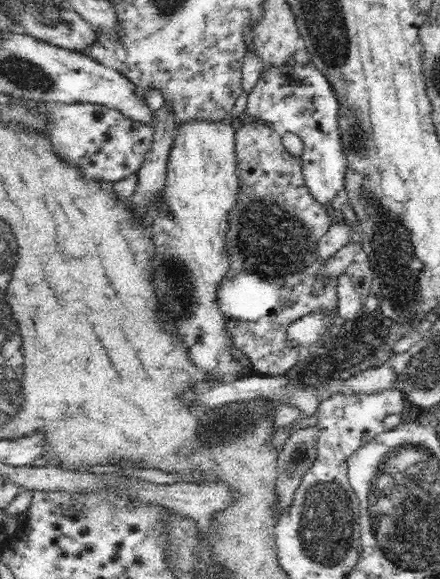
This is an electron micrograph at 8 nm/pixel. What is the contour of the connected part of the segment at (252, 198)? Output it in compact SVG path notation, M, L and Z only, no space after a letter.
M260 120L243 124L235 133L234 139L235 148L237 148L236 180L241 182L241 190L237 190L237 202L235 202L233 210L229 210L228 232L225 234L224 239L224 252L228 256L228 270L216 286L216 304L219 305L220 312L224 320L227 321L225 329L227 329L228 336L231 337L232 344L248 357L249 362L252 364L253 373L279 377L283 376L295 364L299 364L301 360L309 358L309 350L307 348L295 348L293 342L289 340L288 329L290 326L295 321L311 315L311 312L325 312L325 314L335 314L337 312L337 294L335 294L337 286L335 288L333 286L325 288L329 284L329 280L325 280L321 276L321 268L323 268L323 273L325 273L325 260L319 258L317 253L317 250L319 250L318 242L330 230L334 220L332 219L331 211L327 211L306 187L306 179L302 173L302 158L296 158L287 152L283 141L281 141L281 135L275 132L270 124L265 124L260 122Z

